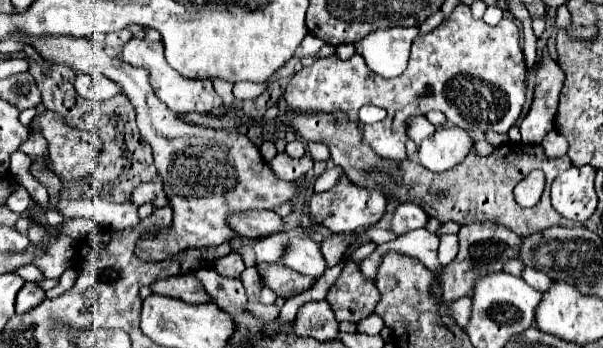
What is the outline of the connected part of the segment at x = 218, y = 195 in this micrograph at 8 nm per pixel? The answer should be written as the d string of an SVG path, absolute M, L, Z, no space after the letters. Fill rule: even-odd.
M36 35L28 37L30 45L46 61L62 63L72 67L76 73L102 73L122 87L136 109L136 123L142 137L154 149L154 163L162 177L164 191L174 209L174 223L168 231L160 235L146 237L140 241L136 255L146 261L160 261L176 251L188 247L222 245L244 241L228 225L228 217L240 211L274 209L290 201L296 193L296 183L278 179L268 163L260 157L258 147L236 131L218 131L200 125L188 125L178 119L160 103L148 83L148 73L144 69L132 67L118 57L108 55L104 43L92 41L88 37L68 37L68 35Z

